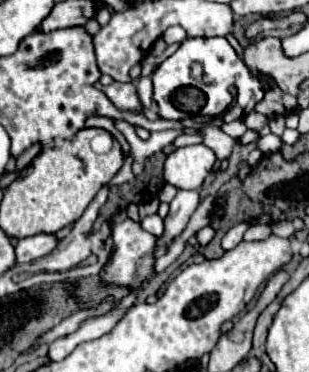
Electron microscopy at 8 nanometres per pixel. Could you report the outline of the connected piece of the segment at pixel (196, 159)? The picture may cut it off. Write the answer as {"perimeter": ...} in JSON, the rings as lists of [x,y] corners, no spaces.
{"perimeter":[[[206,145],[180,147],[166,157],[164,179],[176,189],[200,189],[214,163],[216,155]]]}

